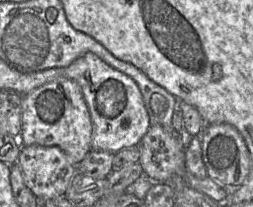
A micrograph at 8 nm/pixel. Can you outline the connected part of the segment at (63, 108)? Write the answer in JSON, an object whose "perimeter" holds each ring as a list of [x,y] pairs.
{"perimeter":[[[56,79],[22,97],[22,145],[58,146],[72,165],[82,161],[92,149],[92,121],[79,85],[71,79]]]}

